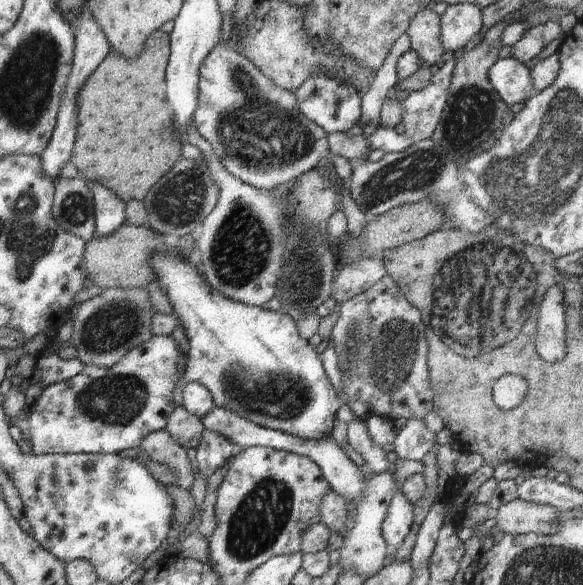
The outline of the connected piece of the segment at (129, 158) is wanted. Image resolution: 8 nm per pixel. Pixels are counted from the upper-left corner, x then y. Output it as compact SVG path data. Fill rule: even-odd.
M157 30L147 40L143 56L138 56L137 60L127 60L126 56L112 50L79 92L79 138L72 162L82 172L83 178L101 182L126 203L130 200L144 201L155 184L182 158L181 148L185 140L179 142L171 124L171 114L163 114L167 110L165 72L170 54L170 34Z

